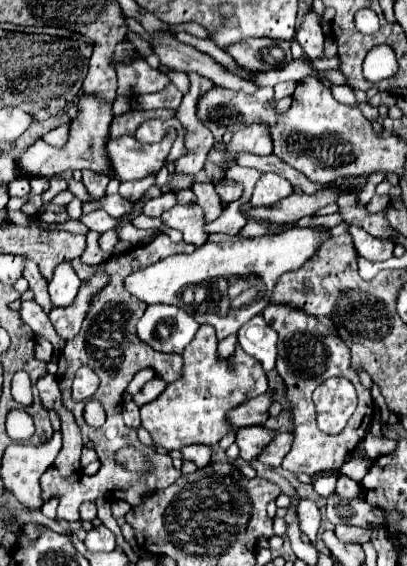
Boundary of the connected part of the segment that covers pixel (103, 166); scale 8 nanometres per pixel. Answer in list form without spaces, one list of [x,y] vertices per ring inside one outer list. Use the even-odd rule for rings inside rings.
[[[80,96],[78,106],[80,106],[80,114],[70,122],[70,138],[66,146],[54,148],[54,146],[48,146],[44,140],[36,140],[32,146],[28,146],[26,150],[18,154],[16,168],[24,178],[34,178],[34,176],[52,178],[54,174],[64,172],[64,170],[84,170],[84,168],[110,176],[108,154],[104,150],[104,142],[108,140],[108,128],[112,122],[112,106],[92,96]]]

